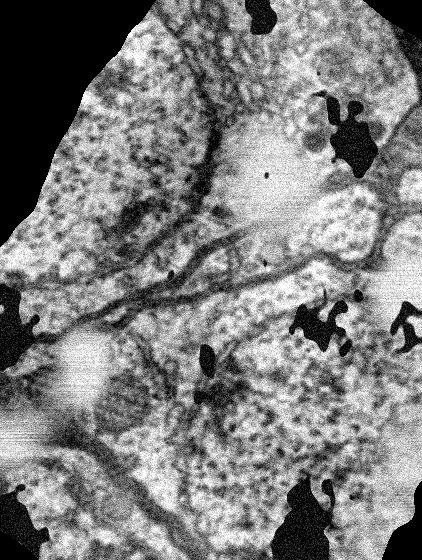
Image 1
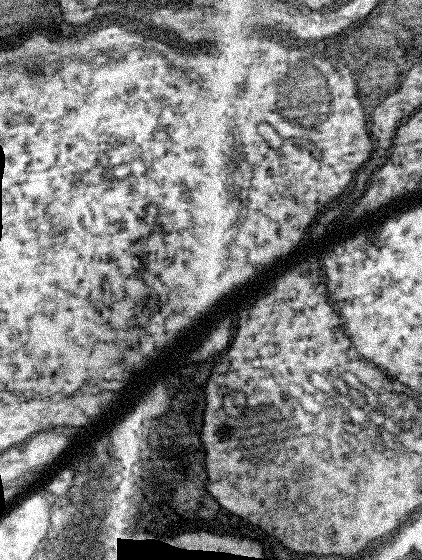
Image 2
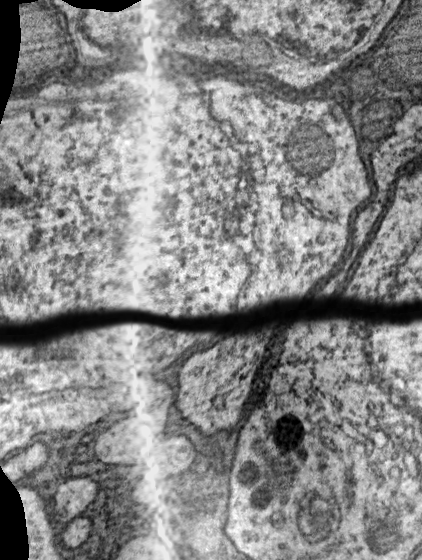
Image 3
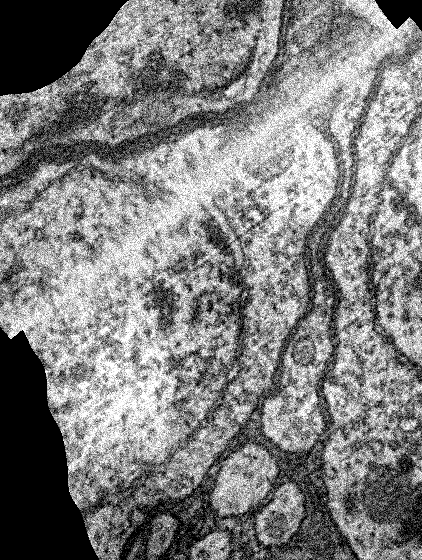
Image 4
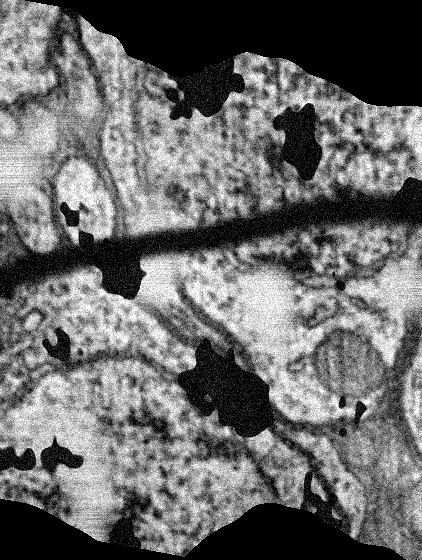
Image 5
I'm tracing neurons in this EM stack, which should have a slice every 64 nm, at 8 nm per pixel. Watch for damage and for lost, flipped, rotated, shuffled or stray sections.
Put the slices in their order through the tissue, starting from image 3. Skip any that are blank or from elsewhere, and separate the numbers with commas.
3, 1, 2, 5, 4

